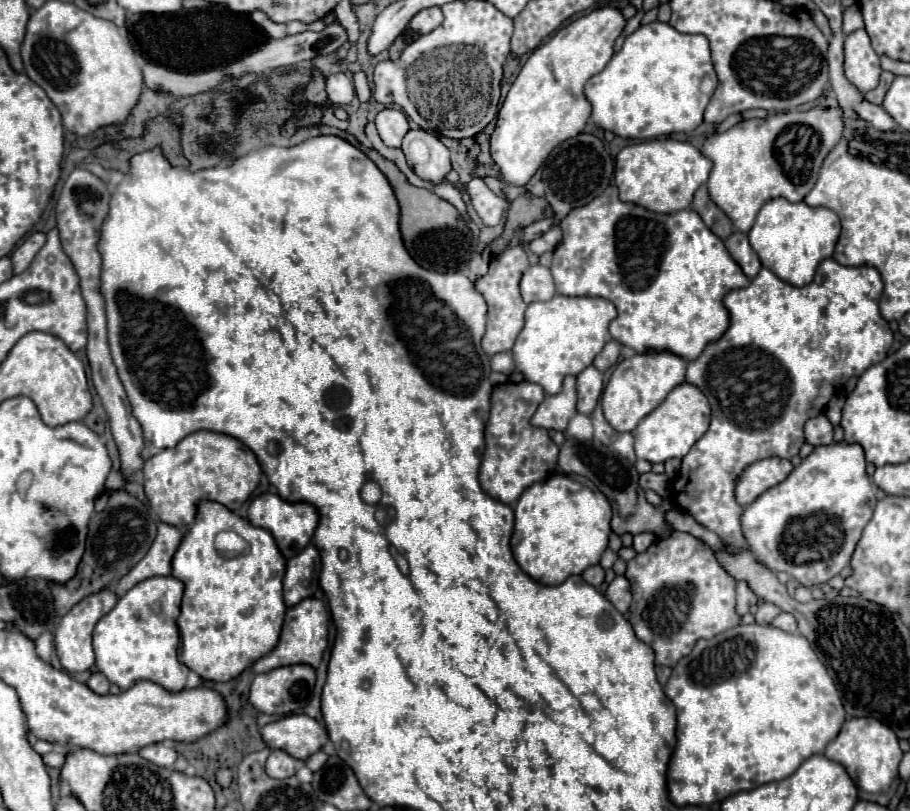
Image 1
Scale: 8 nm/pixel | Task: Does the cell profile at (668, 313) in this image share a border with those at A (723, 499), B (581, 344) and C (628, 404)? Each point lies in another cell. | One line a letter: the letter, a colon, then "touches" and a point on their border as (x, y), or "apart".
A: touches (727, 317)
B: touches (597, 297)
C: touches (662, 351)

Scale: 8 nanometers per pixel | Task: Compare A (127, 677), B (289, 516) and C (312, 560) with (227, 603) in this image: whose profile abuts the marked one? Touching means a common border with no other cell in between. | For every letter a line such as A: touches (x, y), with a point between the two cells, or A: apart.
A: touches (177, 622)
B: touches (270, 534)
C: touches (282, 584)

